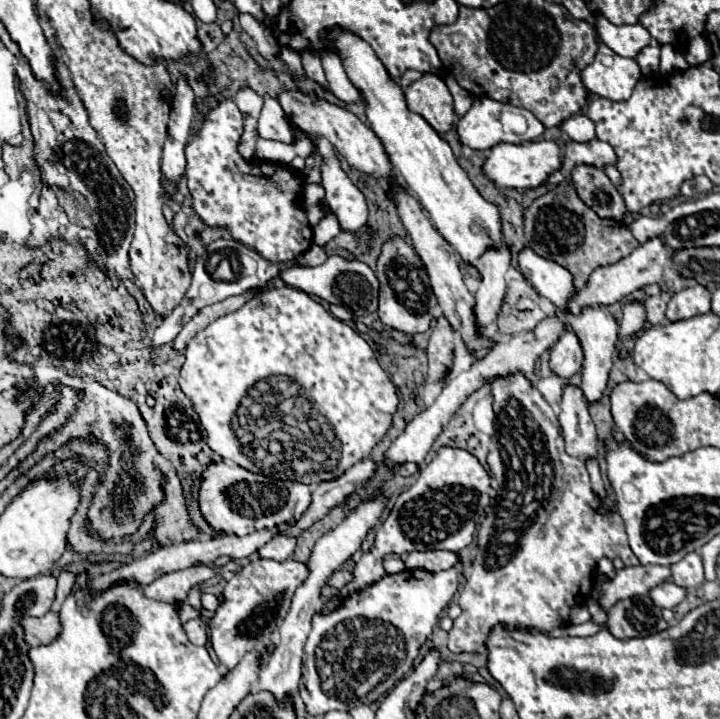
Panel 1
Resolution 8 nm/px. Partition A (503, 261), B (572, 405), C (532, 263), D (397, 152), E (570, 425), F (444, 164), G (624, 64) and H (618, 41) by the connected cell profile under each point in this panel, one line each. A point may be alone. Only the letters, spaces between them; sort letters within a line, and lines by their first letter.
A
B E
C
D F
G
H

